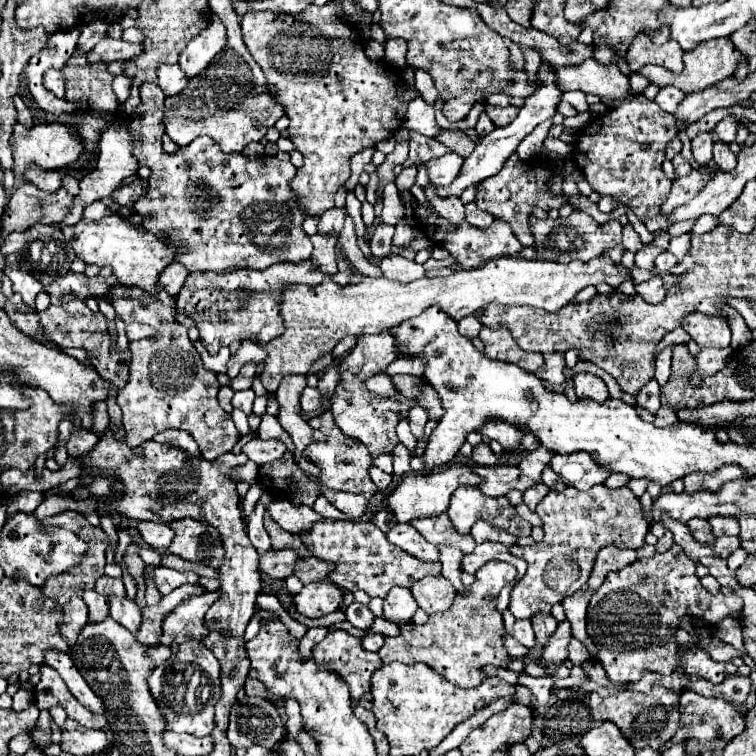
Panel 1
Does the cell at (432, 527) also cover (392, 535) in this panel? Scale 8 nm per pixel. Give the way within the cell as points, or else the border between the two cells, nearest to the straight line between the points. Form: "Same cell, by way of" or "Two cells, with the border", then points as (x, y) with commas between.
Two cells, with the border (411, 523), (411, 526), (418, 530), (419, 534), (427, 542), (438, 545)

